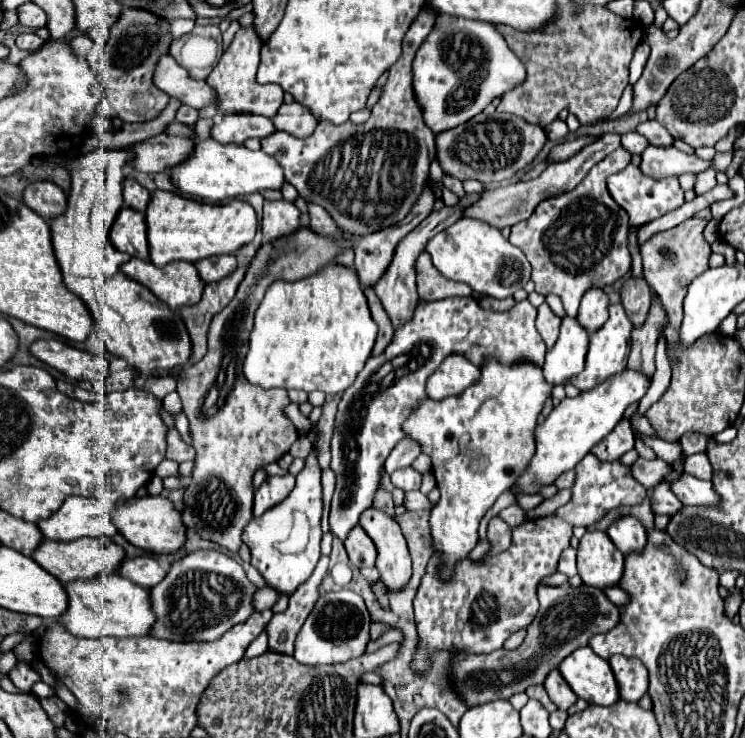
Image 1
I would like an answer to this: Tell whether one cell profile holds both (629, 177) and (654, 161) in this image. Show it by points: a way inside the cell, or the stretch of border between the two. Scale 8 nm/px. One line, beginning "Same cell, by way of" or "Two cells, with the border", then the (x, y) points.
Two cells, with the border (640, 166), (640, 170), (646, 176), (648, 176), (648, 178), (659, 180), (667, 177), (678, 176)

